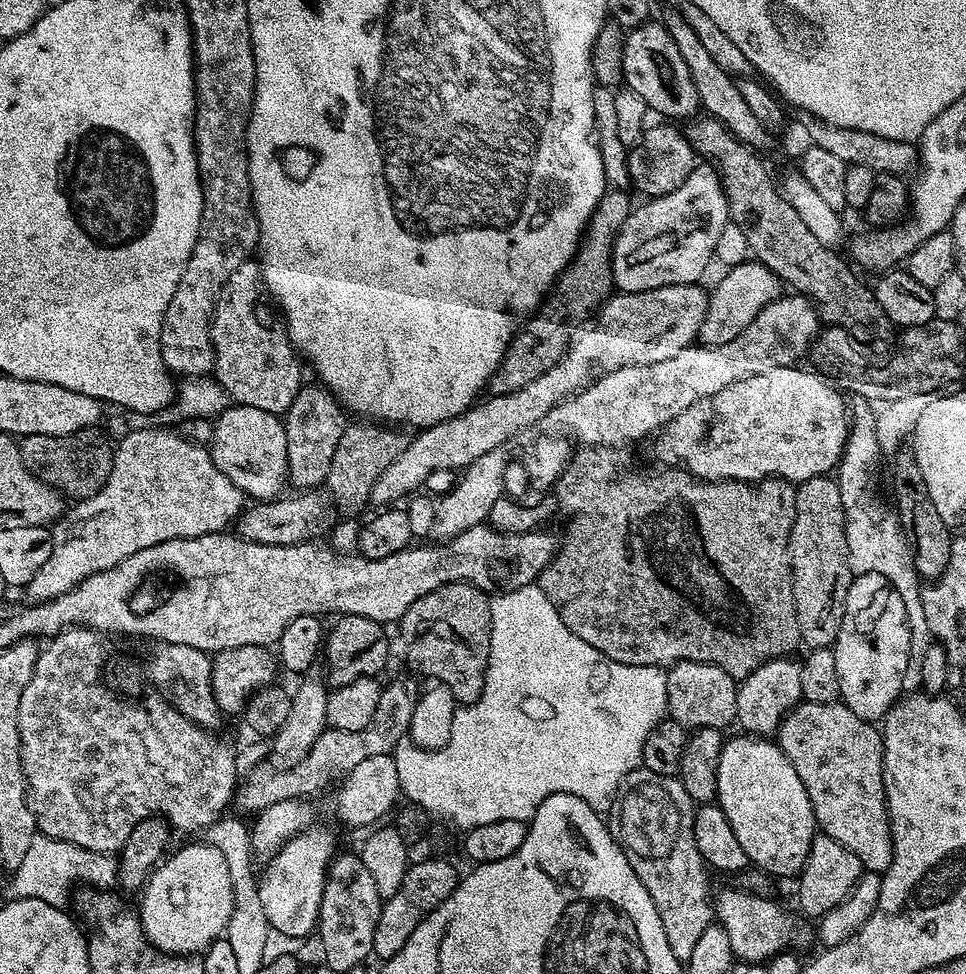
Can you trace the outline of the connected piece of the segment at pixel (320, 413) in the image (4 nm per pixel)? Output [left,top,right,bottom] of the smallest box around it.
[282,387,346,490]

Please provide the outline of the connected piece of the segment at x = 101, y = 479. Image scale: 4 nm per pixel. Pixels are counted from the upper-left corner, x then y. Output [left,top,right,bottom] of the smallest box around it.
[19,427,113,502]

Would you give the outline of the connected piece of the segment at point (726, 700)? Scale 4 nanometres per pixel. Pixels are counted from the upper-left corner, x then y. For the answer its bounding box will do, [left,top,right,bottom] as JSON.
[667,660,738,729]

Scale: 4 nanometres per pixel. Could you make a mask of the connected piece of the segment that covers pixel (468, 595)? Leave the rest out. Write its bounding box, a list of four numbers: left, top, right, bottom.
[398,583,492,705]

